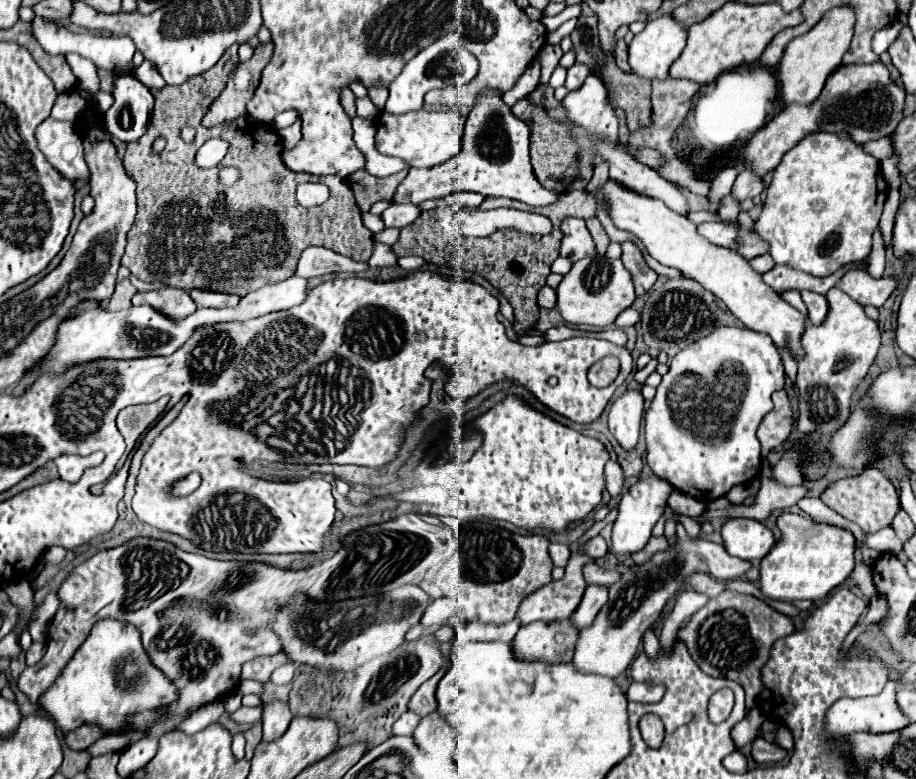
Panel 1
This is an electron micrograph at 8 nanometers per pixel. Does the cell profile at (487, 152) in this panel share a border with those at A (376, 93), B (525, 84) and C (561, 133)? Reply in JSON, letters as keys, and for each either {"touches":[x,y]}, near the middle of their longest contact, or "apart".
{"A":"apart","B":{"touches":[505,101]},"C":{"touches":[533,169]}}

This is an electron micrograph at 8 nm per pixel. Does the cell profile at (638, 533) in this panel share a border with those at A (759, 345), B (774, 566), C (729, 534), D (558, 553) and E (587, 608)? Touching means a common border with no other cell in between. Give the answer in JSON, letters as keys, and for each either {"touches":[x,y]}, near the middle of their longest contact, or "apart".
{"A":{"touches":[663,480]},"B":"apart","C":"apart","D":"apart","E":"apart"}

